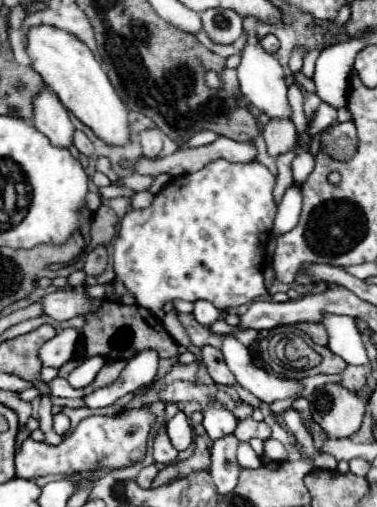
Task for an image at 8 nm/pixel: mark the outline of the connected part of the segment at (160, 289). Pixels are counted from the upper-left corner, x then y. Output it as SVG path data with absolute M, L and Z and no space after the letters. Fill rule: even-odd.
M217 160L199 172L173 178L155 196L149 208L129 210L123 216L113 250L113 268L117 280L129 288L139 306L149 308L159 318L163 318L163 304L175 298L189 302L209 300L219 310L227 310L267 294L263 288L263 268L265 242L269 242L269 230L273 228L273 218L277 212L271 194L273 186L275 176L257 162L231 164L227 160Z

